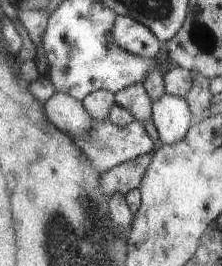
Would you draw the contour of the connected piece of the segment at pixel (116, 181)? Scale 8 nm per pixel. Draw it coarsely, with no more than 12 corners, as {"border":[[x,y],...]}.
{"border":[[147,152],[105,170],[98,182],[107,197],[137,188],[150,165]]}

